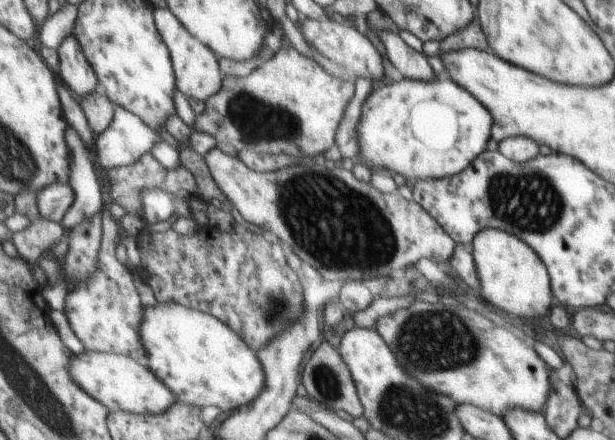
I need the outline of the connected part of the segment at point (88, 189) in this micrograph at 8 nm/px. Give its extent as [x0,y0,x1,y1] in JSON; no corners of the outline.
[61,126,103,231]

